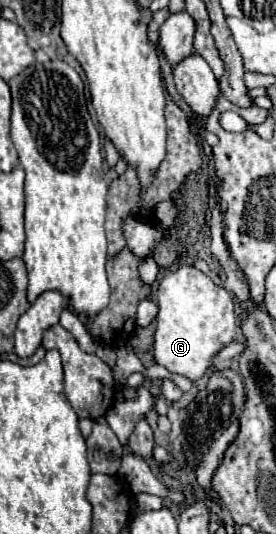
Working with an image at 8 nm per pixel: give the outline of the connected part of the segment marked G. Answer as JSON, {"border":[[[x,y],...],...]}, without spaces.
{"border":[[[184,262],[168,272],[156,292],[158,316],[154,334],[154,358],[172,374],[182,374],[192,382],[202,378],[212,358],[236,336],[234,302],[228,290],[216,286],[206,274]]]}

